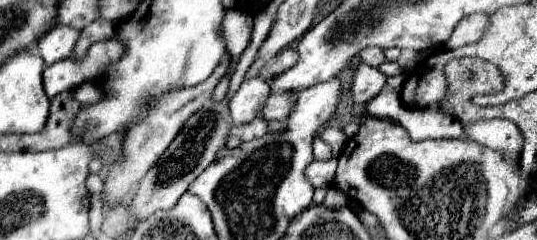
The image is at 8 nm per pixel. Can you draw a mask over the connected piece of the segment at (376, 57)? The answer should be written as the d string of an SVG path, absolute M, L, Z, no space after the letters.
M367 47L367 51L361 51L361 61L371 65L371 67L379 67L381 63L385 63L385 55L383 49L377 47Z

